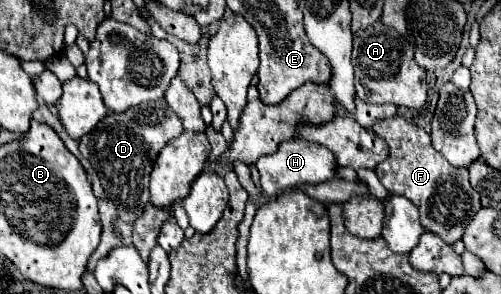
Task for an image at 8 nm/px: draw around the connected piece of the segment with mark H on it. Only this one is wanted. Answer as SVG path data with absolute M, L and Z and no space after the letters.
M289 139L279 145L279 149L273 155L261 157L257 163L257 169L261 173L261 189L267 197L277 197L279 193L293 189L295 185L303 183L319 183L333 179L333 169L335 169L335 159L331 151L327 151L323 145L313 145L303 139Z

